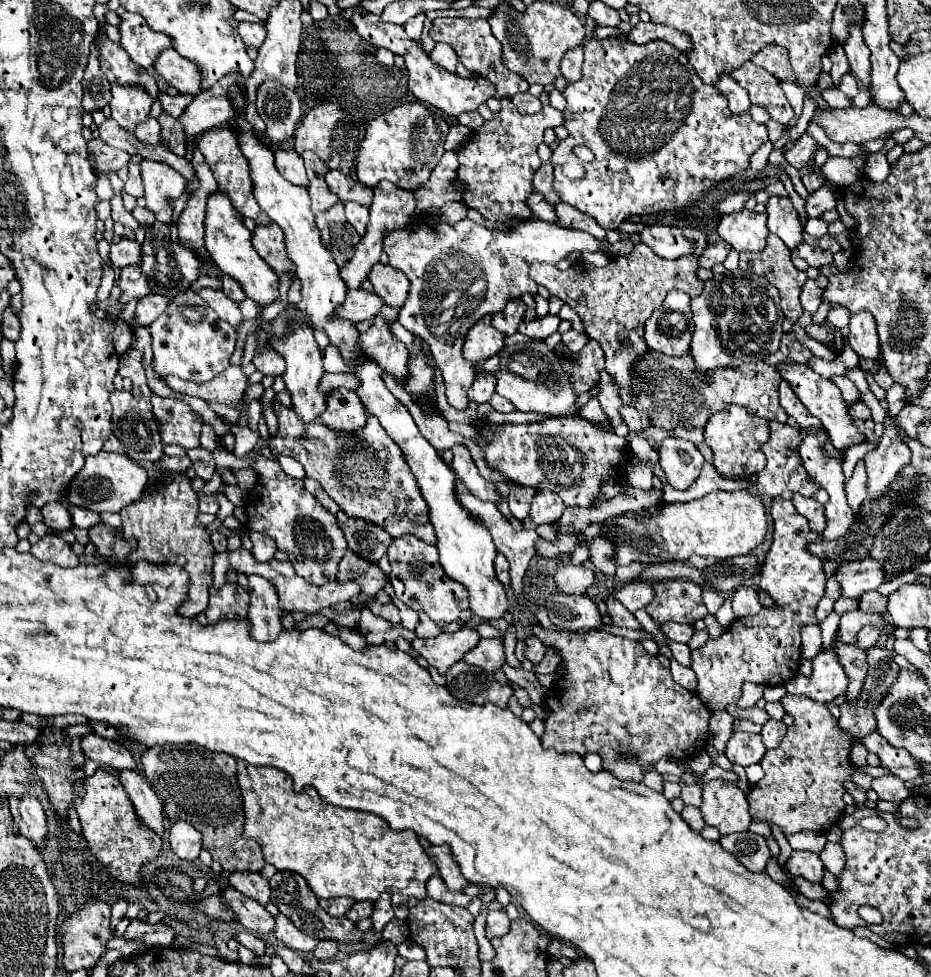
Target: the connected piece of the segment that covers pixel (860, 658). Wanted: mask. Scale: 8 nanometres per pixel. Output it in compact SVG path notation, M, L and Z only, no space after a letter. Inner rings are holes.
M837 643L834 648L839 662L842 664L847 677L849 677L849 687L847 687L847 701L853 701L863 685L865 673L868 671L866 651L855 649L853 645Z

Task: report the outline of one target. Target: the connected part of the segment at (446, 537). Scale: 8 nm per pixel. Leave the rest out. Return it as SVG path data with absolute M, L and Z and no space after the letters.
M239 119L237 123L239 123L239 149L245 155L245 159L249 161L251 177L253 177L253 193L257 197L257 203L271 217L271 221L275 221L283 229L287 253L293 259L293 263L297 265L295 273L297 273L297 279L301 281L303 311L311 319L313 327L325 331L331 345L335 345L339 349L345 365L349 367L349 373L359 379L359 387L357 387L359 401L365 405L365 409L369 413L377 415L377 419L383 425L383 429L387 431L387 435L403 451L403 457L405 457L407 465L411 467L411 473L419 485L421 497L427 503L429 521L435 527L435 535L437 535L439 561L441 561L445 573L467 587L469 603L471 603L471 609L475 615L485 617L485 619L503 617L503 613L509 609L509 603L507 603L505 587L497 581L495 571L493 571L493 559L495 559L497 551L495 551L491 533L485 529L481 519L473 517L459 503L457 475L455 475L453 467L449 463L445 463L441 459L439 451L429 445L429 441L419 433L419 427L415 425L409 409L387 389L387 385L383 381L383 375L385 375L383 367L377 361L365 357L363 341L359 339L361 333L359 333L357 325L353 321L345 321L345 319L337 317L337 311L345 303L349 289L347 289L345 281L341 279L339 267L333 261L331 253L325 249L325 245L321 245L323 241L321 241L321 233L315 225L315 215L311 211L311 201L309 201L307 189L289 183L277 171L277 167L273 163L273 151L269 147L265 147L263 143L259 143L253 129L245 121Z

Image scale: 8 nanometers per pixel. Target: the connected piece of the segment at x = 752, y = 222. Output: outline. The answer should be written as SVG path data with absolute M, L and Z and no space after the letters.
M741 209L733 215L723 215L717 225L717 233L735 251L761 251L765 247L767 215L759 215L749 209Z

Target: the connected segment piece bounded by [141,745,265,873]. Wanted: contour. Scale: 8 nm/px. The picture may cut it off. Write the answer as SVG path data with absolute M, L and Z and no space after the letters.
M163 745L147 749L141 763L143 775L159 795L169 823L183 819L195 825L203 833L203 847L229 873L263 869L265 859L259 845L243 837L243 801L235 779L237 763L233 757L209 753L209 749L197 749L197 745Z

